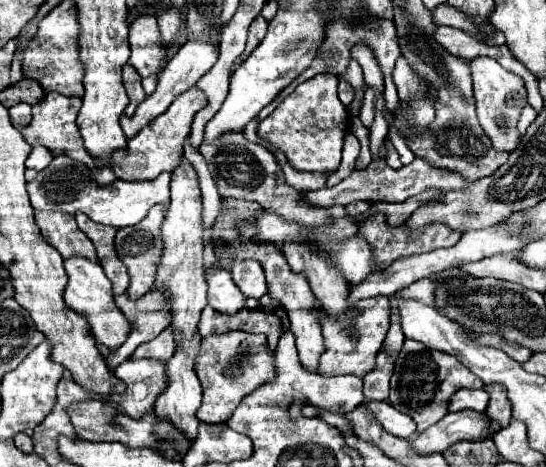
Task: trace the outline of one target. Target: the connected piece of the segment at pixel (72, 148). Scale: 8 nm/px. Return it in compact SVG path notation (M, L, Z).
M49 92L39 104L33 106L33 120L31 120L31 124L27 128L21 130L21 134L25 136L25 140L31 146L43 144L45 148L49 148L49 152L53 156L67 154L71 160L93 164L93 168L99 168L97 162L93 158L89 158L89 154L85 152L85 146L83 146L81 134L79 134L79 128L75 124L75 118L77 118L79 108L81 108L81 98L77 98L77 96L61 96L59 92Z

